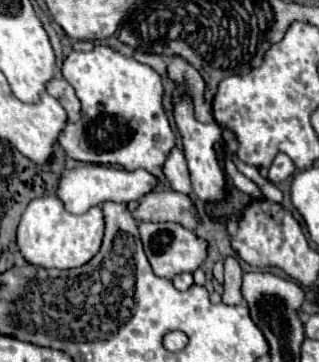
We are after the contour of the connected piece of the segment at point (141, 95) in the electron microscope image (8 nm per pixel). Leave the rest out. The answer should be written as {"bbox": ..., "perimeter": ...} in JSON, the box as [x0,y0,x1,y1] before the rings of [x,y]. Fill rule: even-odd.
{"bbox":[59,46,175,190],"perimeter":[[[95,46],[91,52],[71,52],[65,58],[61,70],[63,70],[63,78],[75,88],[85,112],[79,124],[67,124],[63,136],[59,138],[59,144],[67,152],[67,156],[91,164],[119,164],[125,170],[145,168],[147,172],[159,176],[161,184],[155,190],[161,190],[161,186],[167,184],[161,166],[163,160],[167,158],[167,152],[175,146],[175,136],[161,104],[163,84],[159,74],[151,66],[141,64],[131,56],[121,54],[109,46]]]}

